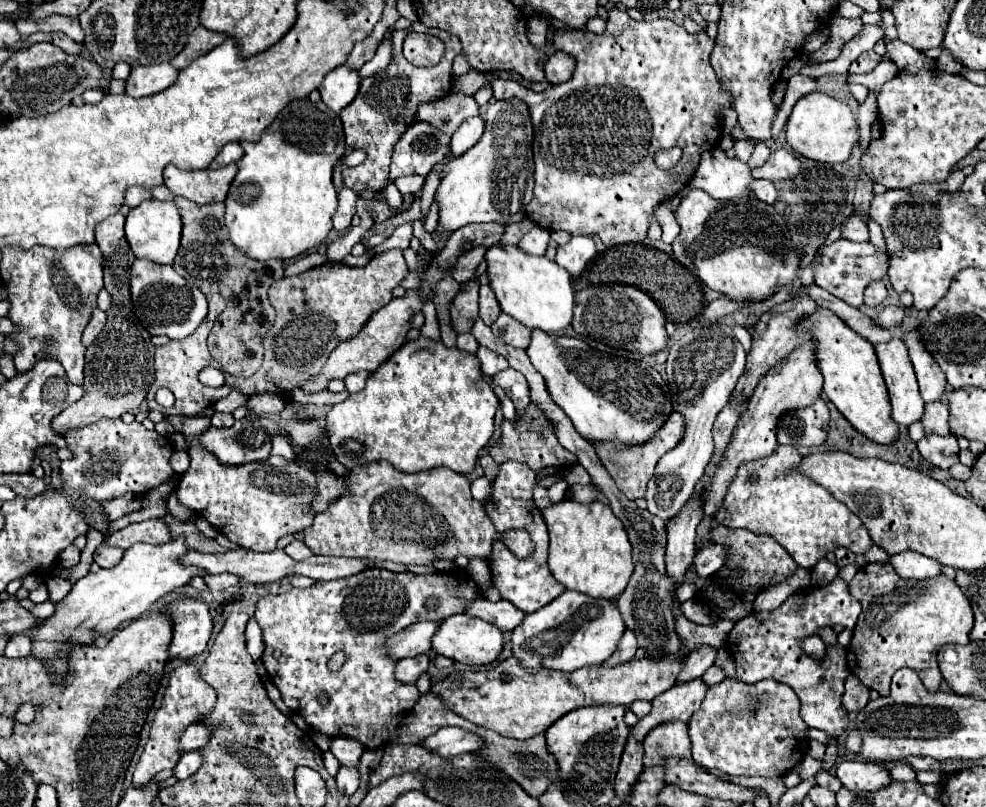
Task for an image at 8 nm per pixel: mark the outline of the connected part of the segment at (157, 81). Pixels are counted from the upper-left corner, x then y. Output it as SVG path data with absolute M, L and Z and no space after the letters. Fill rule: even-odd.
M170 61L158 65L134 65L126 81L126 93L132 97L154 95L174 85L176 79L178 69L172 67Z

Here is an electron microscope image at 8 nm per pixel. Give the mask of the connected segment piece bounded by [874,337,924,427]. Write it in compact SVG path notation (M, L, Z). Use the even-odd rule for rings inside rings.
M894 337L888 343L878 343L874 349L890 393L892 419L906 427L914 421L920 421L924 413L924 401L918 393L918 383L914 367L908 359L906 343L900 337Z

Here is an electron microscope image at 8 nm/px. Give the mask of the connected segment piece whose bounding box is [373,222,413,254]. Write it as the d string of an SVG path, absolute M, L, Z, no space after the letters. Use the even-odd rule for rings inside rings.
M410 222L399 225L393 234L383 243L374 247L375 254L386 252L390 249L404 250L409 248L410 240L413 237L413 229Z

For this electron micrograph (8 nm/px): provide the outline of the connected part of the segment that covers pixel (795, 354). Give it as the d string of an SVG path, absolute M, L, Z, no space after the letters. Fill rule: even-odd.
M806 341L800 347L796 347L794 351L790 351L776 367L772 367L772 371L768 371L764 375L764 379L760 379L758 387L754 389L754 393L750 397L748 411L742 415L742 419L736 427L736 433L732 435L732 441L724 453L724 459L722 459L720 467L716 469L716 475L708 487L708 493L706 493L708 497L706 497L706 505L704 505L706 515L714 515L720 509L726 487L734 479L732 475L736 475L736 469L740 463L768 457L776 449L776 445L778 445L778 441L776 441L778 417L790 409L808 407L808 403L814 403L814 399L820 395L820 391L822 391L822 373L818 369L814 341Z

